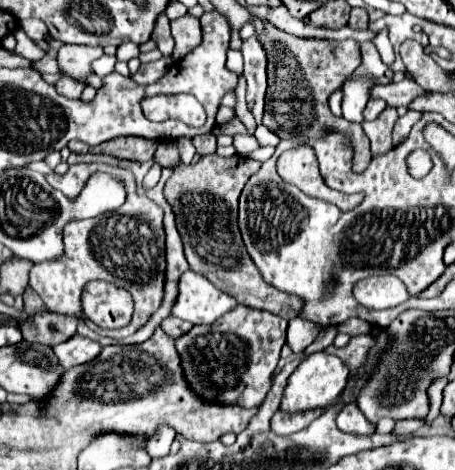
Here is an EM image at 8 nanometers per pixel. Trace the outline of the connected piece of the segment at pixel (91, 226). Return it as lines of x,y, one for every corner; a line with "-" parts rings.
79,163
79,165
71,165
65,175
49,173
47,181
53,189
59,189
61,193
73,199
79,195
89,175
95,171
109,171
125,181
127,185
125,205
121,205
117,211
111,211
93,219
71,221
63,233
64,254
55,261
33,265
33,269
29,271
29,285
37,291
37,295
43,299
49,311
67,316
82,314
80,298
84,286
89,281
99,279
115,283
117,287
129,287
129,293
135,299
135,313
127,327
105,331
105,329
99,329
95,323
87,321
87,325
95,333
123,339
133,335
137,329
141,329
163,303
165,267
167,267
163,209
157,203
153,203
147,195
137,195
133,173
121,167
111,167
103,163
89,163
89,165

